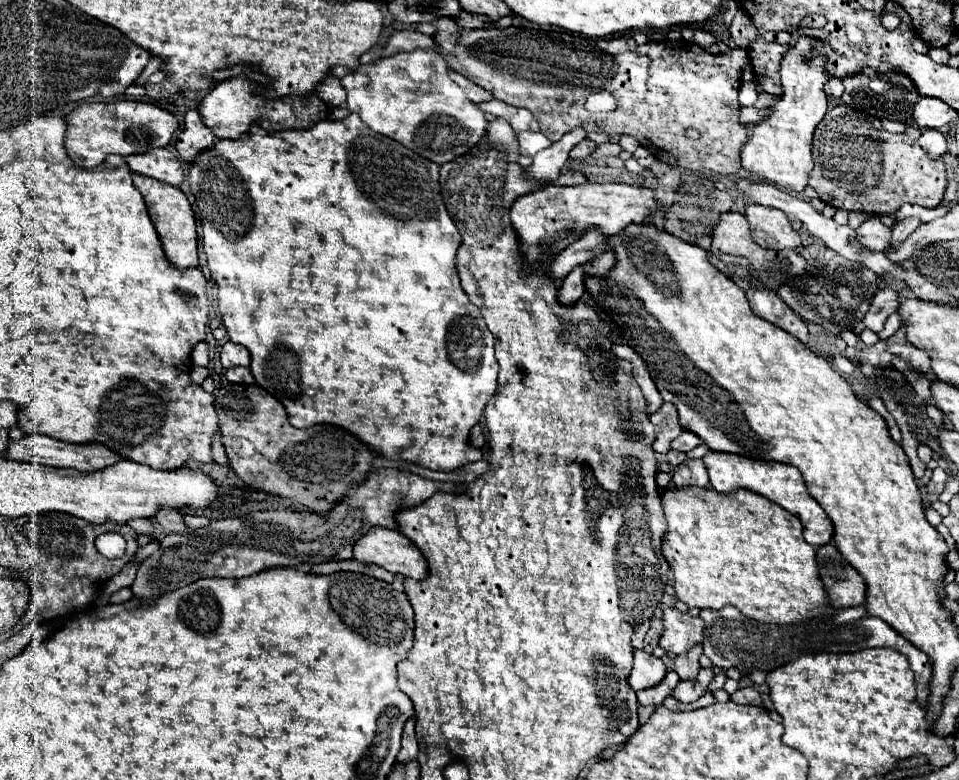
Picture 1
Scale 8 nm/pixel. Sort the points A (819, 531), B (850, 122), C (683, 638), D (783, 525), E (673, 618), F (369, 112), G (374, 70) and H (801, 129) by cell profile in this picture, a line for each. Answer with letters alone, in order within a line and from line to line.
A
B
C E
D
F G
H

